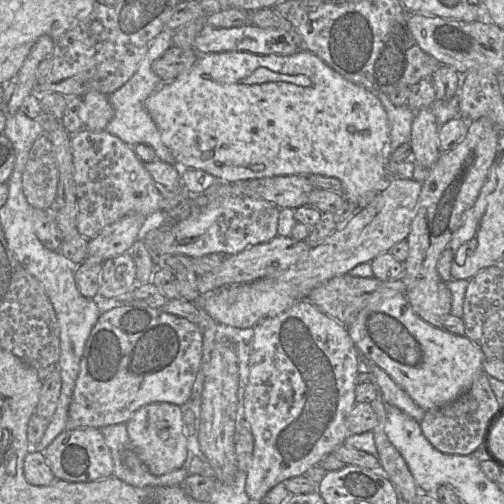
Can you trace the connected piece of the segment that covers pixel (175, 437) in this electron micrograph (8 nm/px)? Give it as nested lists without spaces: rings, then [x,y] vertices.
[[[163,402],[145,405],[133,414],[126,426],[132,448],[151,474],[164,475],[183,467],[188,437],[181,406]]]

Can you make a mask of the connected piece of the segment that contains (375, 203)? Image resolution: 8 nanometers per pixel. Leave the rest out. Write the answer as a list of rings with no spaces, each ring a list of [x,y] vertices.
[[[391,177],[389,186],[367,206],[355,213],[346,225],[324,239],[308,254],[285,271],[252,282],[223,286],[200,294],[194,303],[220,324],[236,328],[252,328],[261,320],[278,315],[295,303],[306,300],[318,286],[347,274],[359,264],[371,262],[405,240],[418,206],[422,183],[414,179]]]

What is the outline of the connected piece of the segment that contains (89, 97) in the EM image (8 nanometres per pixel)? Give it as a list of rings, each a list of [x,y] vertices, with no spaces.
[[[91,91],[83,95],[81,99],[80,118],[84,122],[85,129],[90,131],[105,130],[114,116],[108,95]]]

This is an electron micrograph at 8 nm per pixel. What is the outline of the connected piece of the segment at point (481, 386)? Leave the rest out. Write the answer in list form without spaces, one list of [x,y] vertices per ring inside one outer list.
[[[481,372],[473,381],[471,387],[460,395],[457,399],[433,410],[425,411],[423,418],[421,419],[420,427],[425,438],[431,443],[431,445],[438,451],[445,454],[456,455],[471,455],[478,449],[482,450],[482,444],[485,436],[487,426],[496,414],[503,402],[500,402],[493,393],[488,377],[485,373]]]

